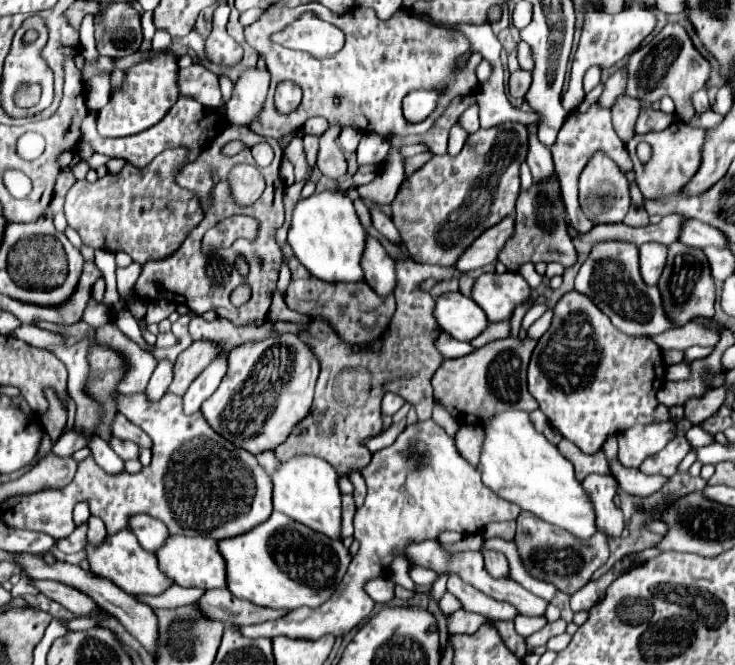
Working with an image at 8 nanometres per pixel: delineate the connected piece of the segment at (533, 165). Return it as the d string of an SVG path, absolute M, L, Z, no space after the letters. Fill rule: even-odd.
M529 134L529 152L527 152L527 164L533 172L533 180L539 182L543 178L549 178L553 174L553 160L547 146L539 144L535 134Z

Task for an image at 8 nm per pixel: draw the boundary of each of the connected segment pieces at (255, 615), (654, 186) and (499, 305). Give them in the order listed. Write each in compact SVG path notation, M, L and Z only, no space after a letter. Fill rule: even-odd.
M225 588L207 590L199 600L201 610L211 620L221 620L225 624L261 624L261 620L277 620L287 612L275 612L273 608L259 608L257 604L247 604L231 596Z
M673 122L669 128L665 128L661 132L647 132L641 136L633 136L627 142L627 150L633 160L633 168L637 174L637 186L643 192L643 196L645 198L661 198L661 196L669 196L669 194L675 194L677 190L681 190L699 168L703 140L705 140L705 130L691 128L685 122ZM639 142L649 142L651 150L653 150L649 162L645 162L645 164L639 162L639 158L635 154L635 148Z
M485 272L471 288L471 300L483 308L489 322L505 320L519 304L527 302L529 298L531 288L517 272Z

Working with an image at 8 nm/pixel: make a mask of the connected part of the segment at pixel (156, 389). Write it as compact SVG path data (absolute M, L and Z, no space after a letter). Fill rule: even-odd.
M161 360L149 380L149 386L145 390L145 394L151 398L151 400L159 400L159 396L163 396L169 388L169 382L173 378L173 362L171 360Z

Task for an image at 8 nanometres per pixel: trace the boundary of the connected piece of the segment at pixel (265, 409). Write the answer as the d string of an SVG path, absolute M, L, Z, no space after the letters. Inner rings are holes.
M281 334L257 342L245 342L231 350L229 370L215 394L203 402L201 412L209 426L235 446L259 454L273 450L287 440L291 428L307 418L313 402L313 388L319 376L319 360L311 348L295 336Z

